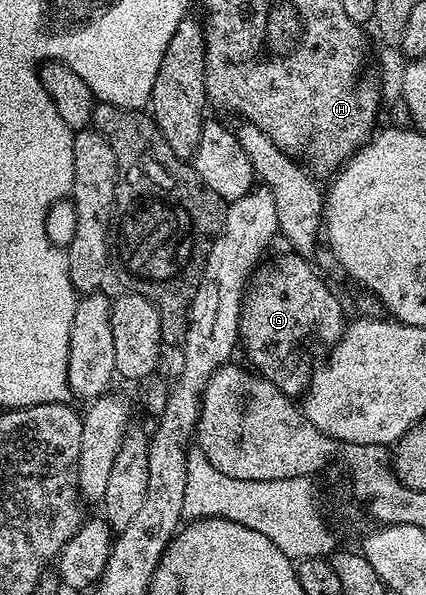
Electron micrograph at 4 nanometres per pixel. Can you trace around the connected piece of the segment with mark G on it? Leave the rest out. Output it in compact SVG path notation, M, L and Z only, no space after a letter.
M287 254L261 266L251 276L240 313L239 342L256 374L282 389L282 393L300 397L312 378L312 355L323 356L336 346L344 336L346 318L339 297L308 264L309 260L303 255Z

